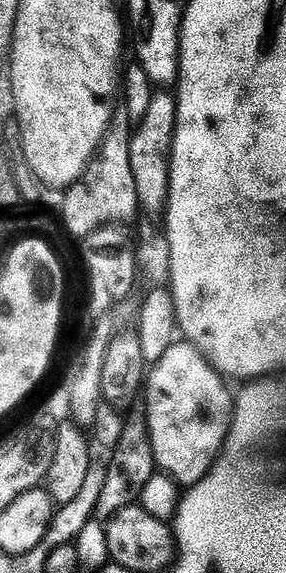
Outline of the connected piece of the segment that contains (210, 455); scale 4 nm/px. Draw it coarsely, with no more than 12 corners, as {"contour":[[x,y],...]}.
{"contour":[[184,342],[148,369],[158,469],[200,482],[225,445],[234,393]]}

